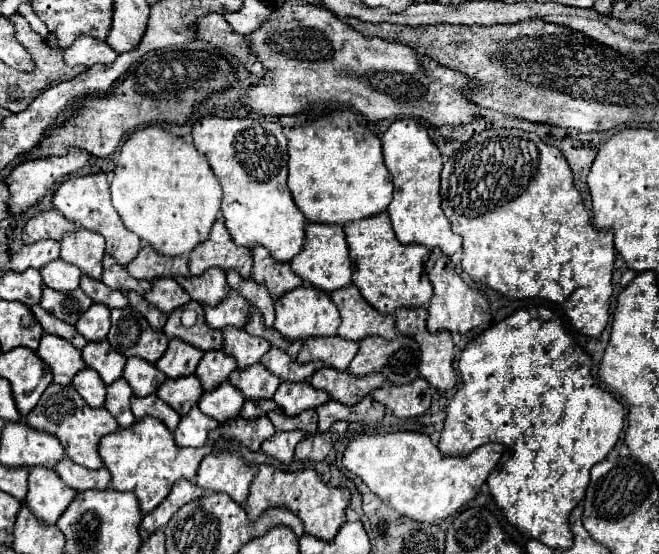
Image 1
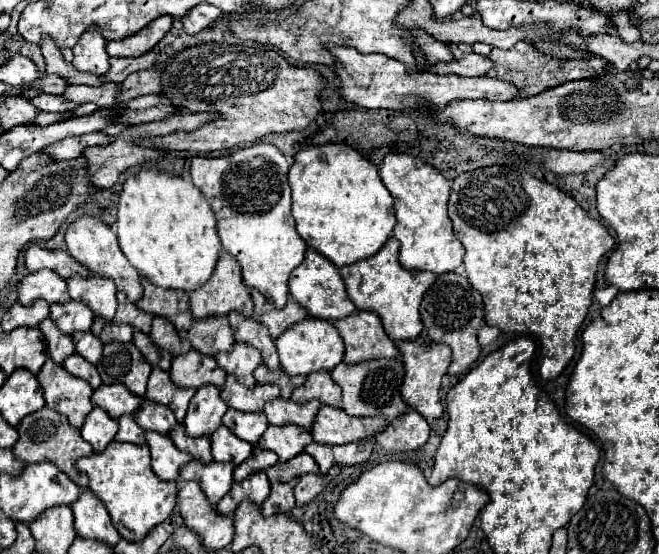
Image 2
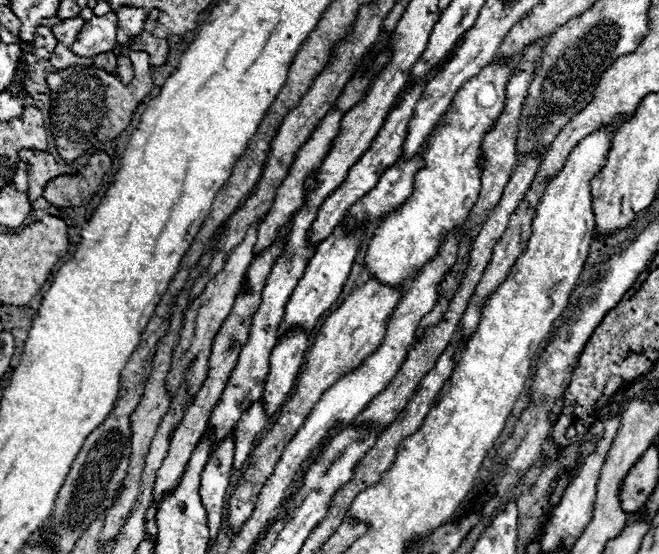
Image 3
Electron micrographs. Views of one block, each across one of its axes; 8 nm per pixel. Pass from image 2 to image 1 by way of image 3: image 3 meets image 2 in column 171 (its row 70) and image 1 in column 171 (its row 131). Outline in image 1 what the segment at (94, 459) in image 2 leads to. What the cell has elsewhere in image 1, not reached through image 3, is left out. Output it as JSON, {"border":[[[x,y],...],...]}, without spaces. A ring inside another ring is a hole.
{"border":[[[156,418],[136,420],[126,430],[116,430],[100,440],[100,458],[112,474],[110,486],[120,492],[134,492],[138,486],[138,504],[142,514],[152,512],[172,490],[180,478],[194,480],[200,460],[212,452],[210,446],[178,448],[172,432]]]}

